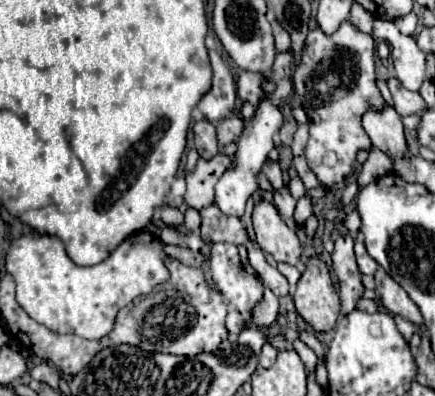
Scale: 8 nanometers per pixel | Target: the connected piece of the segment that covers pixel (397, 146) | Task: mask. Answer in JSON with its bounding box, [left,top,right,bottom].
[362,106,408,160]

